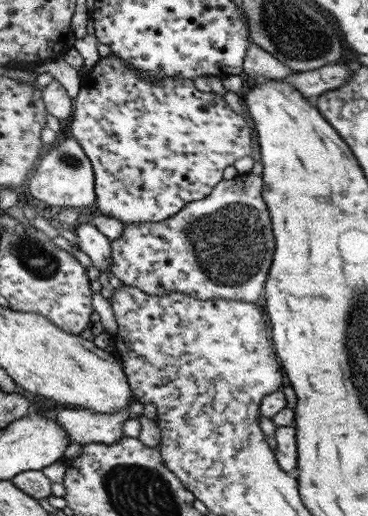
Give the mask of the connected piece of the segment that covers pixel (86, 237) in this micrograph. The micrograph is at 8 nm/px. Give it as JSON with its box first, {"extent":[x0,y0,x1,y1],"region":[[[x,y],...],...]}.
{"extent":[76,224,113,273],"region":[[[77,224],[76,238],[83,251],[92,260],[92,264],[96,269],[111,273],[110,269],[113,263],[111,241],[105,237],[92,224]]]}

